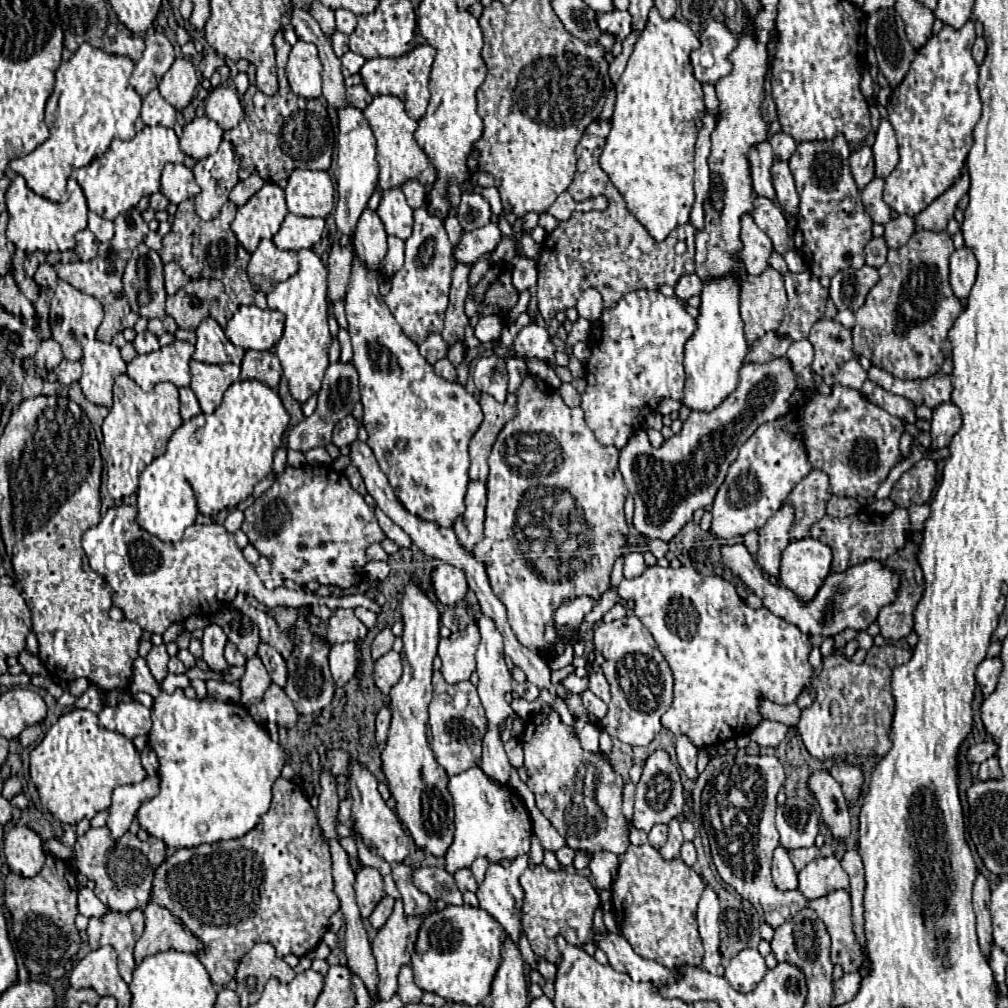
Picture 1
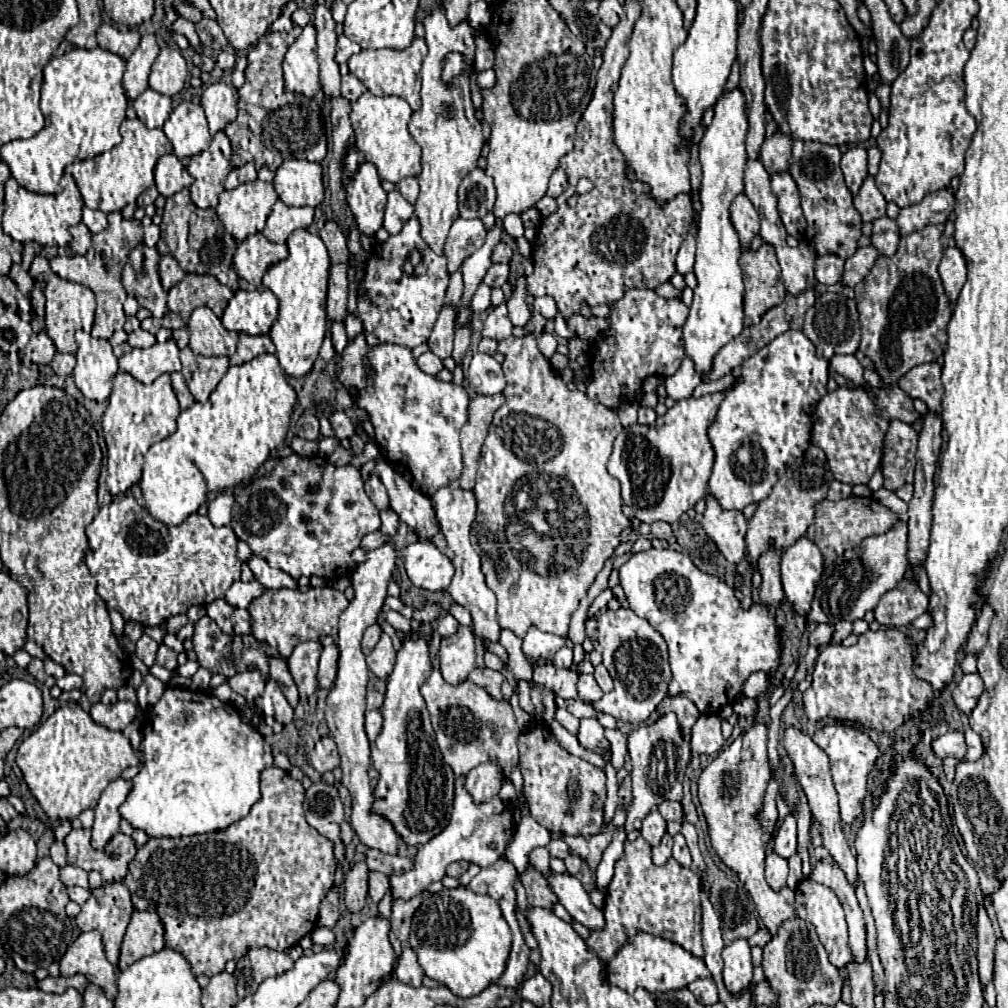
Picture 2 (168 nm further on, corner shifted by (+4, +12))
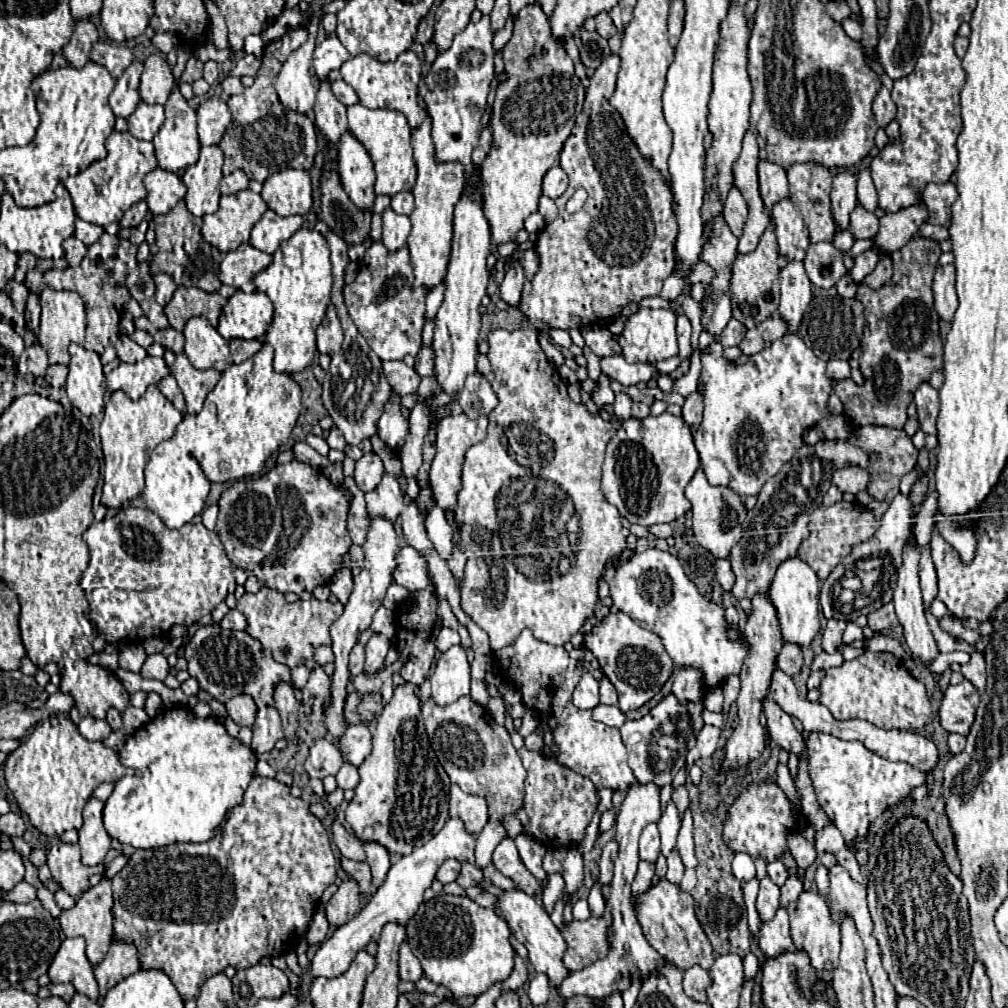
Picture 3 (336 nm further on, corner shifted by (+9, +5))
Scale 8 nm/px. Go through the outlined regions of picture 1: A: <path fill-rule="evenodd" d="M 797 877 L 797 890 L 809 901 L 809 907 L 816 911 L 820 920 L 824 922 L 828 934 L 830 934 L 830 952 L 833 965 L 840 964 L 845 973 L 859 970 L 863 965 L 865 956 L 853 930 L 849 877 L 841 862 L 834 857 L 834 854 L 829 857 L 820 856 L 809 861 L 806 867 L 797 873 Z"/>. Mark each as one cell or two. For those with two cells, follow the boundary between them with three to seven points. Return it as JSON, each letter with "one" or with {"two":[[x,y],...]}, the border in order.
{"A":{"two":[[848,890],[846,888],[837,888],[809,901]]}}

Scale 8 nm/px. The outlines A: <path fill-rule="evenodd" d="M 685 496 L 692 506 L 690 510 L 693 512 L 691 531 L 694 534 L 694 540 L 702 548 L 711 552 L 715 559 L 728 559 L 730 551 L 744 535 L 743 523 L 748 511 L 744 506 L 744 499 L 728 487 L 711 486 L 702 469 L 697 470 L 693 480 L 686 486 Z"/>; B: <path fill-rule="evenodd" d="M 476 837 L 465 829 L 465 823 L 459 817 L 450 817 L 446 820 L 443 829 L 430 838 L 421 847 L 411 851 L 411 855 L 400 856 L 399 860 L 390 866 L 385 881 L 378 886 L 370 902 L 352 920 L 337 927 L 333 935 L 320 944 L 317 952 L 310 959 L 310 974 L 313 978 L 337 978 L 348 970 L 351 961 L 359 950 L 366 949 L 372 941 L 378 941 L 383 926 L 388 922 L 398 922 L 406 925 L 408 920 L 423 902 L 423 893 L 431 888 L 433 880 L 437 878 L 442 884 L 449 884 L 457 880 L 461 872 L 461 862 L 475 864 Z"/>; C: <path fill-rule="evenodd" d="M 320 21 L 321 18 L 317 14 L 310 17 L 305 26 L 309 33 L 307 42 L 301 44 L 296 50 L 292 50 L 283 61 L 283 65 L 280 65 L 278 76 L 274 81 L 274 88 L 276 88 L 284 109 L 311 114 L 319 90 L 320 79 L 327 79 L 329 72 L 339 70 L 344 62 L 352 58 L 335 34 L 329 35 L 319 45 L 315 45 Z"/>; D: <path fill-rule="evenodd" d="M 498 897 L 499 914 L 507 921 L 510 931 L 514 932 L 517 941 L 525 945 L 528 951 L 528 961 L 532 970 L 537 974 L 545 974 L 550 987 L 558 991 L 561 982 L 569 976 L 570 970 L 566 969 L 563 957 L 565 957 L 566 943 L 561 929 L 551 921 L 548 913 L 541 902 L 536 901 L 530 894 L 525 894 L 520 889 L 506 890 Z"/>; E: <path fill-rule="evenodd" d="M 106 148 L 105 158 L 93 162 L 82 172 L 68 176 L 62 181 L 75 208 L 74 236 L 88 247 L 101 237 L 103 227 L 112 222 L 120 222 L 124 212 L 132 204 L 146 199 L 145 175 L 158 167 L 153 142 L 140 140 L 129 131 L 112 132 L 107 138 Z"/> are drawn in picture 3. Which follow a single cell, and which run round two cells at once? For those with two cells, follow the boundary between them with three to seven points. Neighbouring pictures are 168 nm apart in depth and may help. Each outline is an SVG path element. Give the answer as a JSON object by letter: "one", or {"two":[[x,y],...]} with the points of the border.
{"A":"one","B":{"two":[[459,863],[456,859],[447,859],[436,870],[436,877]]},"C":{"two":[[316,46],[312,53],[311,62],[313,71],[320,78]]},"D":"one","E":{"two":[[76,217],[97,223],[102,227]]}}

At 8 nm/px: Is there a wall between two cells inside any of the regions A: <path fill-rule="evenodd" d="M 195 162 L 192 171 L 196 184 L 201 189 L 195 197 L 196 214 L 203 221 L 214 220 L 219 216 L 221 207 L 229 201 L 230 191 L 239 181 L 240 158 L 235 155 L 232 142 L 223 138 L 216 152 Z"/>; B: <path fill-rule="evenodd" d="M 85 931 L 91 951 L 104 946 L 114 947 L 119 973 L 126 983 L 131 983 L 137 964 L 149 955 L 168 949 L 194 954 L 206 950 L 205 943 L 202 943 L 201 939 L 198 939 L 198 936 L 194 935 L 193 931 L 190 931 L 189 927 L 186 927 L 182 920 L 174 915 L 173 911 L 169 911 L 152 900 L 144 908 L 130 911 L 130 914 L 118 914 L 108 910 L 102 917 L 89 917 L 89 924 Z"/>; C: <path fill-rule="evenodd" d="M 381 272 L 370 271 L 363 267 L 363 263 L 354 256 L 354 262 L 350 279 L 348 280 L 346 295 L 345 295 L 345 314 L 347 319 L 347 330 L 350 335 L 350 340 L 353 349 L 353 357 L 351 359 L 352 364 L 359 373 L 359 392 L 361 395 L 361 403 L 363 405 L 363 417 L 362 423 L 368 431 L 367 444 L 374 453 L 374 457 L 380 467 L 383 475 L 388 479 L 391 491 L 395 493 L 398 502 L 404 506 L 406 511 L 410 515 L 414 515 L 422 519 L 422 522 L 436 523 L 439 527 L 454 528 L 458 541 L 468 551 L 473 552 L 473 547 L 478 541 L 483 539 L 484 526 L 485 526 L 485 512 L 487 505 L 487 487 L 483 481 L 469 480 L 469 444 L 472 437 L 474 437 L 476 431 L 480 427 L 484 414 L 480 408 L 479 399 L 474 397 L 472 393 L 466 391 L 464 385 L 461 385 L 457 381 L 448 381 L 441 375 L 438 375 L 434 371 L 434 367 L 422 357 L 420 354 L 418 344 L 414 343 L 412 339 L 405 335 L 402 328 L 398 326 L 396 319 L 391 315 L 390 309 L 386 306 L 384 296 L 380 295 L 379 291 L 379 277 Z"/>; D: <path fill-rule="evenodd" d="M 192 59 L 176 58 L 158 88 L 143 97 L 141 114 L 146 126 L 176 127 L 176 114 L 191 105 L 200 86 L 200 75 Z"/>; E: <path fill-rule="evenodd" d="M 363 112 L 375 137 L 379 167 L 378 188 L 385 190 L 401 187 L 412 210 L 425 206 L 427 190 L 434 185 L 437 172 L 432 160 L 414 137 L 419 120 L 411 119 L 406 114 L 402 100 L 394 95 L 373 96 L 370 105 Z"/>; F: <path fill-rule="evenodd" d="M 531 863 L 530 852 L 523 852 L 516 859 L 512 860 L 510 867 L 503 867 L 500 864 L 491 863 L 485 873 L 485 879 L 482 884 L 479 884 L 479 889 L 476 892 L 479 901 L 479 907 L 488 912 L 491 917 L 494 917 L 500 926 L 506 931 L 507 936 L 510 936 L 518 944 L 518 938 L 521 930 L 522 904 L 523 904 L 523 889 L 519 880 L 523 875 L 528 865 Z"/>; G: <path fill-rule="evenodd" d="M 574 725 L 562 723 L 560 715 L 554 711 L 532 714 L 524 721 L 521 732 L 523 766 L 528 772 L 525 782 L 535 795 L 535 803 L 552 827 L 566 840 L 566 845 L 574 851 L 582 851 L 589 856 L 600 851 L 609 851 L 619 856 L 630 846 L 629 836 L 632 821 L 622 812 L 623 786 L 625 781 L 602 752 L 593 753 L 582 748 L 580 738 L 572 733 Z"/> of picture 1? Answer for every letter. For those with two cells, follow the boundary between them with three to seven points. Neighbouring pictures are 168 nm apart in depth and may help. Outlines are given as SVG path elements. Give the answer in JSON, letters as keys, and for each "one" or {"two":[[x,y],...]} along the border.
{"A":"one","B":{"two":[[143,908],[144,928],[133,949],[133,958],[136,964]]},"C":{"two":[[469,480],[464,495],[464,510],[452,525],[453,527]]},"D":{"two":[[158,88],[159,93],[177,111]]},"E":{"two":[[400,186],[409,178],[415,178],[427,189]]},"F":"one","G":"one"}

